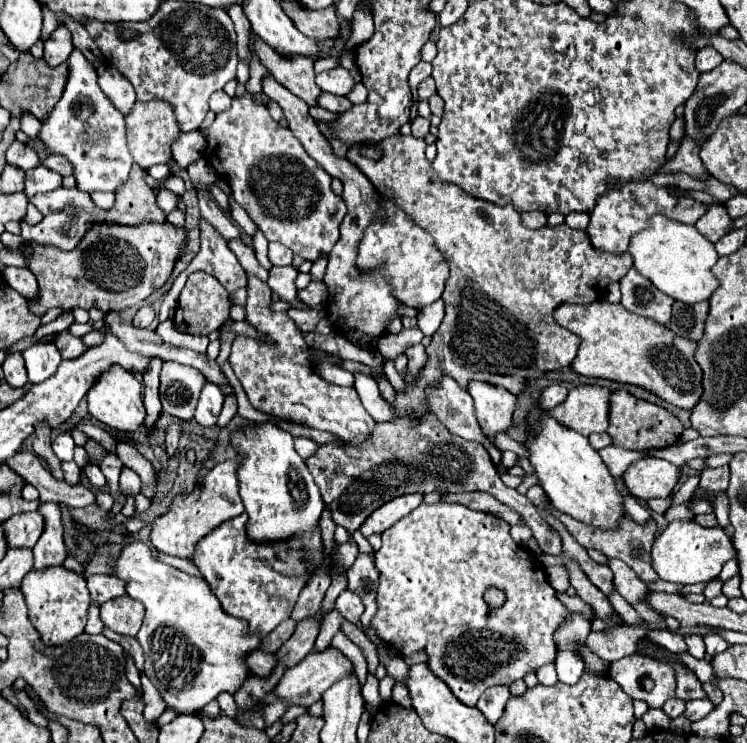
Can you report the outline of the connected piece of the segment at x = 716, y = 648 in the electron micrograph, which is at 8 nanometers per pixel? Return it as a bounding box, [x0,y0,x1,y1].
[703,631,729,655]

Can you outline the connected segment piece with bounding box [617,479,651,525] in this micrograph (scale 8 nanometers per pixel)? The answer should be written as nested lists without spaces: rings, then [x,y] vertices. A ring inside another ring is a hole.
[[[617,479],[617,485],[619,485],[619,491],[623,491],[623,495],[625,495],[625,505],[627,505],[629,517],[631,517],[635,523],[639,523],[639,525],[647,525],[647,523],[651,521],[649,511],[645,511],[645,509],[639,505],[639,501],[627,491],[623,479]]]

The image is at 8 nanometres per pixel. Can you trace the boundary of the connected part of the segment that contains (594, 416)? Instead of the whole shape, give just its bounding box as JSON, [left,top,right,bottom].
[549,385,611,433]

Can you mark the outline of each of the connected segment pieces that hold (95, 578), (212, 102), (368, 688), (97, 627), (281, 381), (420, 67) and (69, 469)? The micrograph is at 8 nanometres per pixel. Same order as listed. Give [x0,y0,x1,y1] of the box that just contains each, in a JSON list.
[[87,575,125,605],[209,91,231,113],[361,674,382,711],[85,603,103,635],[231,273,375,445],[409,61,431,105],[61,461,81,485]]

